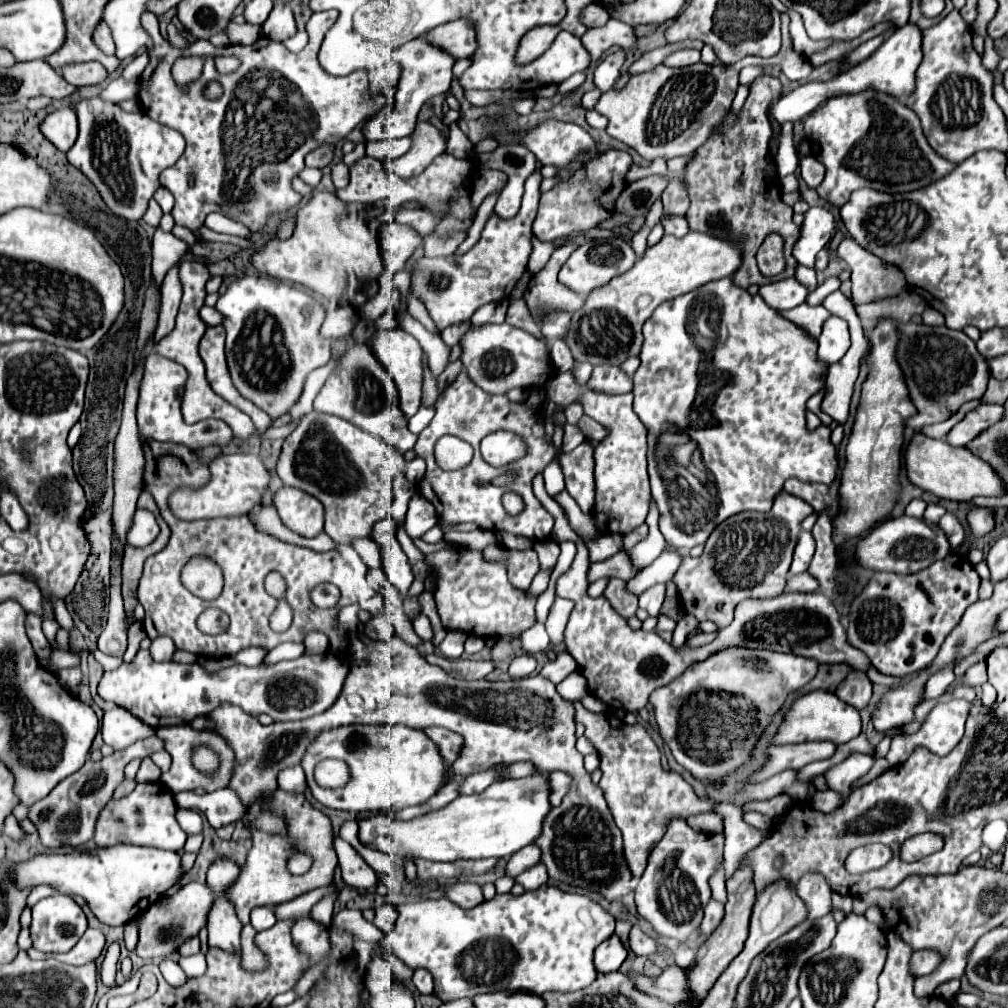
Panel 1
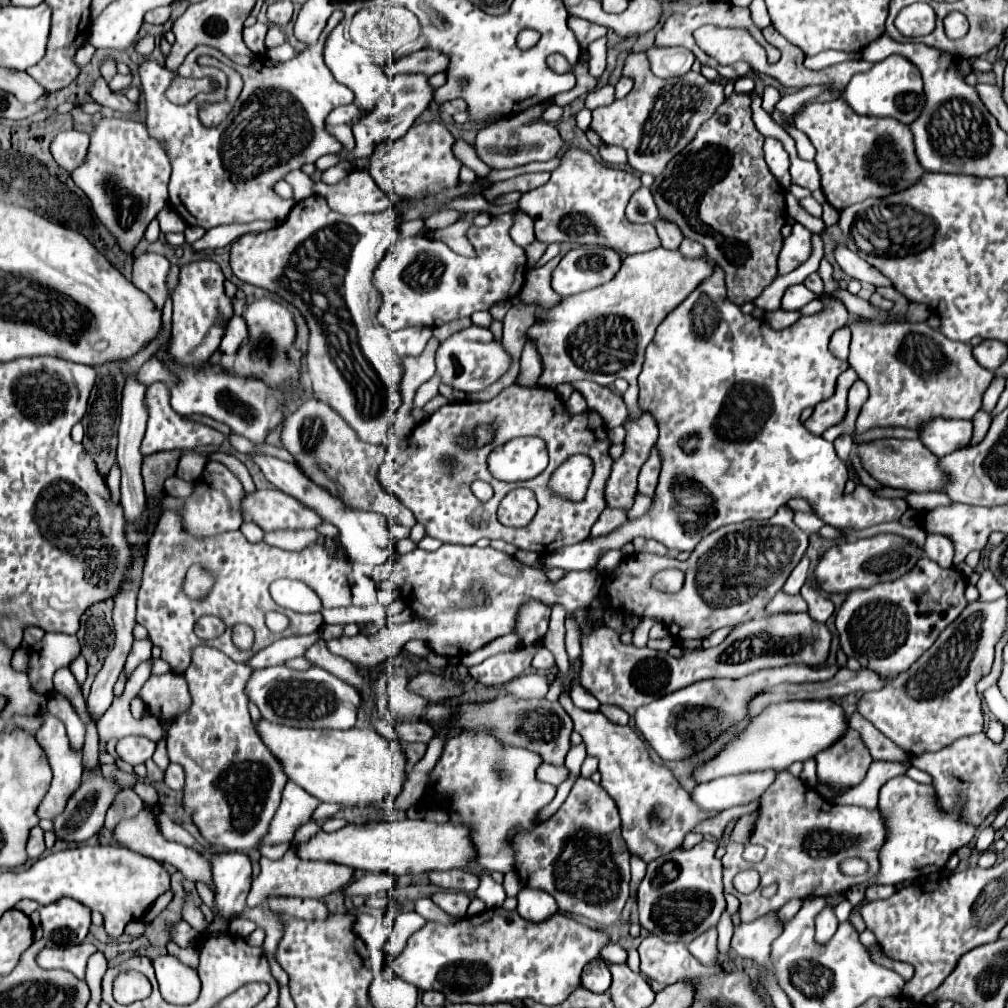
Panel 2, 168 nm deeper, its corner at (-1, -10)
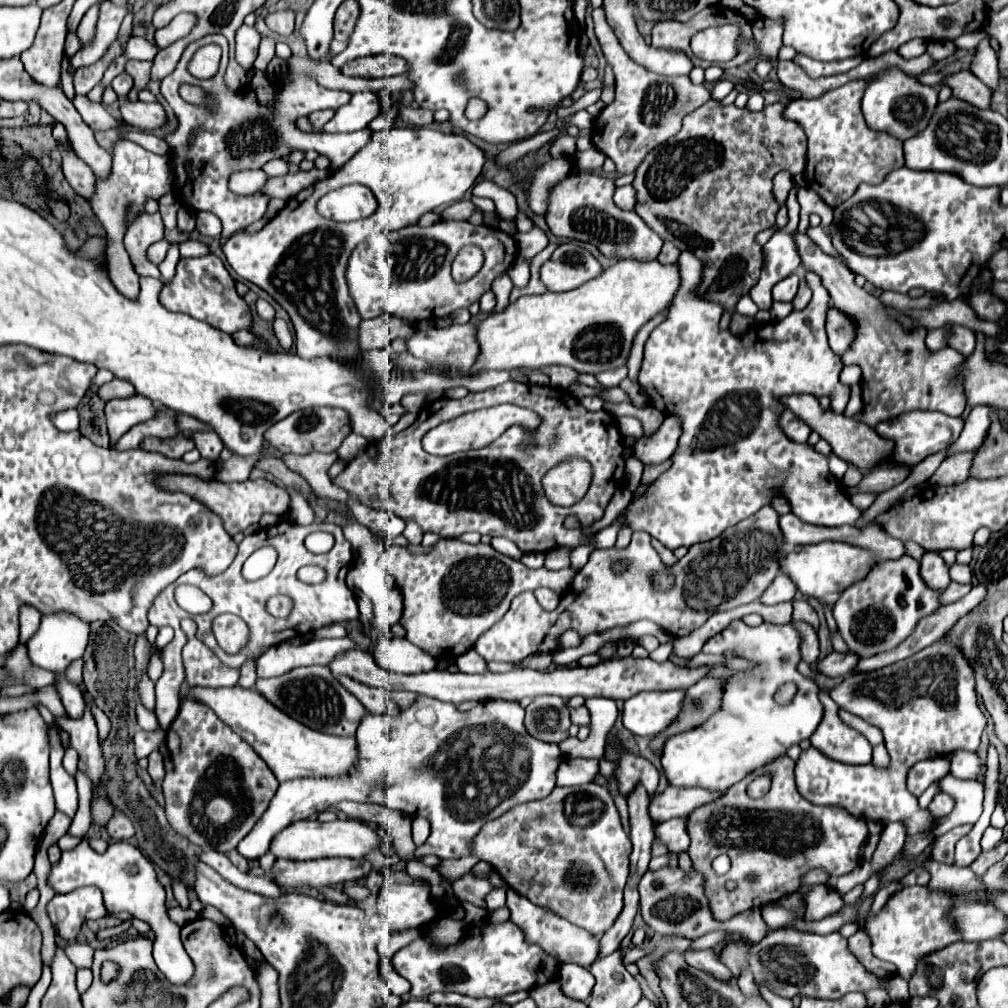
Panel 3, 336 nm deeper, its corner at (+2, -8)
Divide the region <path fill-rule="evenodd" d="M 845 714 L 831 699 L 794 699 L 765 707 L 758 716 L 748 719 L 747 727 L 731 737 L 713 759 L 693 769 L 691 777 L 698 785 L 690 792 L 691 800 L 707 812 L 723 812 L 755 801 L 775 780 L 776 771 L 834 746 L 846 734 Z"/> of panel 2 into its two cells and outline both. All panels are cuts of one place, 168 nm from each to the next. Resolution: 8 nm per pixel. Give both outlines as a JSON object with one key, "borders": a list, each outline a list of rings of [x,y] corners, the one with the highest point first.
{"borders":[[[[794,699],[771,704],[758,716],[748,719],[747,727],[731,737],[713,759],[695,767],[691,777],[700,784],[718,777],[788,769],[796,761],[807,761],[834,746],[846,734],[845,714],[844,709],[831,699]]],[[[774,770],[718,777],[696,785],[690,792],[691,800],[707,812],[747,805],[760,797],[775,780]]]]}

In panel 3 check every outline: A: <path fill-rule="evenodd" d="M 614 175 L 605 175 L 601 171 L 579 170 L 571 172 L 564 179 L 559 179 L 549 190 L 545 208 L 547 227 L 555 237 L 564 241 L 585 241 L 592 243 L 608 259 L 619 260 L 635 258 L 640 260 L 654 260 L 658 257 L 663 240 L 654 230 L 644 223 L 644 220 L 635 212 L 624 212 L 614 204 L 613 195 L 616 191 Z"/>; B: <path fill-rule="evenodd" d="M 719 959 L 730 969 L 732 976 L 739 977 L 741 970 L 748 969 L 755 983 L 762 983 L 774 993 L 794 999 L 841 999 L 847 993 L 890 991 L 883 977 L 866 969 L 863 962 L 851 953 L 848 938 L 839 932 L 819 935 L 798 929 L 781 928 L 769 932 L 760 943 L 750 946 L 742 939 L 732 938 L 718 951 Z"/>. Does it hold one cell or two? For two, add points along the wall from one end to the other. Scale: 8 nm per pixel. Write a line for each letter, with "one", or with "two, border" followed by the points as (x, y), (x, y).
A: one
B: one

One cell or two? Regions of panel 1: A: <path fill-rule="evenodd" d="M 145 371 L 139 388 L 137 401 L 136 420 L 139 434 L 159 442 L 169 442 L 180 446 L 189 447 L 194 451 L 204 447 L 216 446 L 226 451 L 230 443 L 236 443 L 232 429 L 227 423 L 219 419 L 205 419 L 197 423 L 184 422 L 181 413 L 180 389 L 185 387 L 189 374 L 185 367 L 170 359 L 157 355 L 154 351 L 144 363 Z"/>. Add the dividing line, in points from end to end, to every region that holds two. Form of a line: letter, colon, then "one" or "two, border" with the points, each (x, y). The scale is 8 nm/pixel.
A: one

